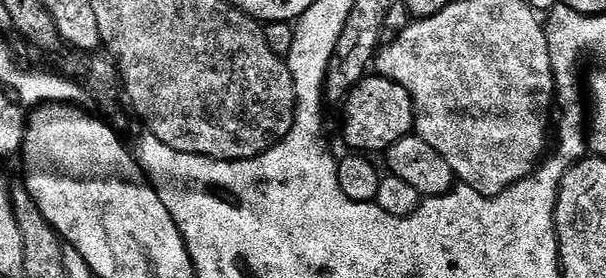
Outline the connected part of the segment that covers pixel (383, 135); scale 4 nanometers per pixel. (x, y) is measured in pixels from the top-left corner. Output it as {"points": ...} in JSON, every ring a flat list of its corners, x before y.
{"points":[[370,74,351,90,343,105,345,117,341,120,341,132,350,144,352,151,357,154,384,154,395,142,414,131,413,99,403,86,391,82,387,78]]}

